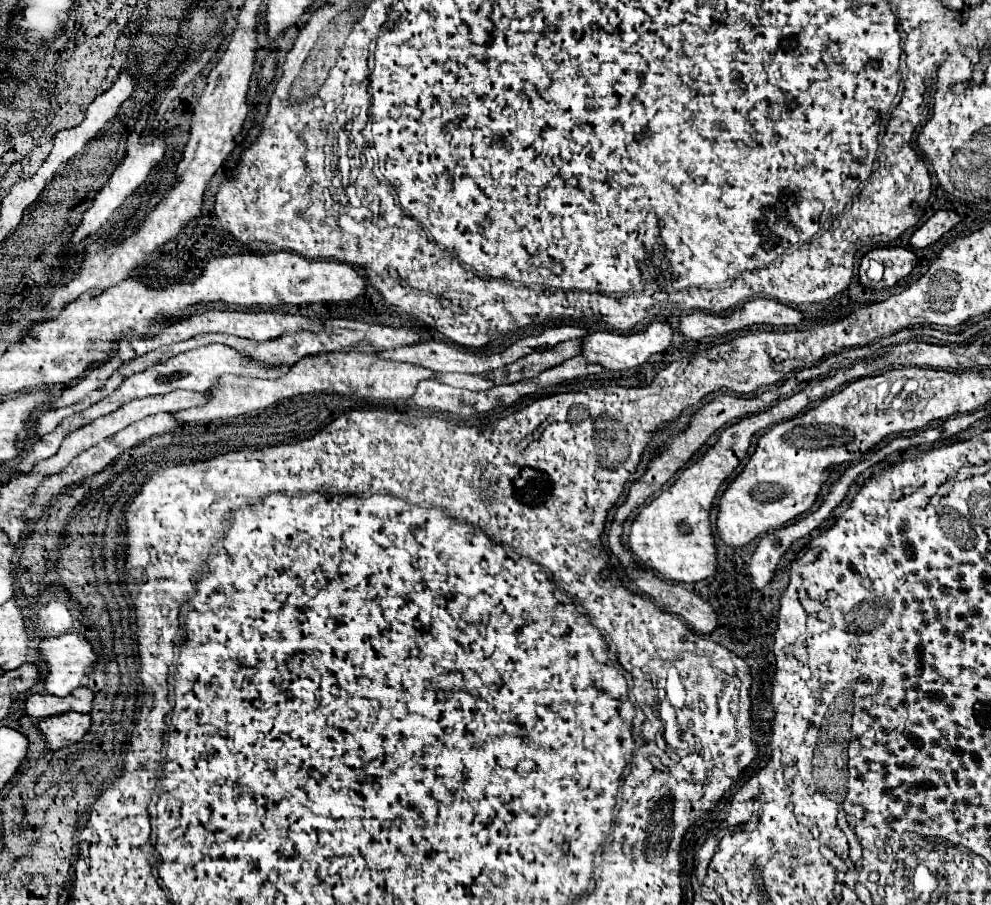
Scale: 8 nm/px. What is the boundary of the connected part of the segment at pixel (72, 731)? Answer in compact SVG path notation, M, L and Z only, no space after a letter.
M79 712L47 718L39 722L39 730L47 736L49 750L59 750L79 742L89 732L89 728L91 728L91 716Z

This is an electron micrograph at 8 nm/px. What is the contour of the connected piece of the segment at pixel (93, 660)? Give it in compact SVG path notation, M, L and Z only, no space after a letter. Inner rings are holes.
M75 632L57 636L57 638L43 638L39 644L39 654L41 654L41 662L47 662L47 666L49 666L45 690L55 696L65 696L65 694L71 694L73 690L77 690L97 664L97 652L95 652L93 644L85 636L75 634Z

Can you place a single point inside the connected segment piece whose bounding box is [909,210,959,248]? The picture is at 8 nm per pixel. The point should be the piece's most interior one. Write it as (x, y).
(942, 221)

